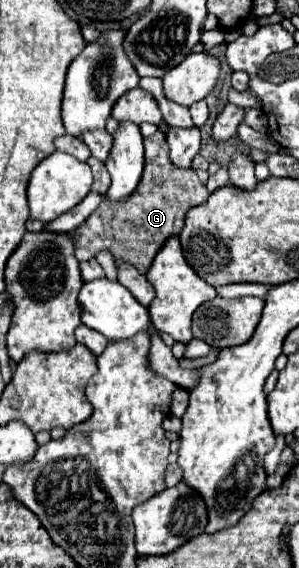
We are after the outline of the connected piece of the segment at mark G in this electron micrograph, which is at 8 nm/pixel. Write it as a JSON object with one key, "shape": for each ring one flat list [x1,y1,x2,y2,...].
{"shape":[[162,132,144,138,144,148,146,164,142,180,130,198,122,200,122,204,114,204,104,196,98,210,94,210,90,218,72,232,74,254,78,260,90,260,100,250,108,248,114,254,114,260,126,260,136,266,140,274,146,274,154,256,158,254,158,248,162,248,162,242,180,234,186,212,210,196,208,188,198,180,192,168,180,170,170,164,168,144]]}

